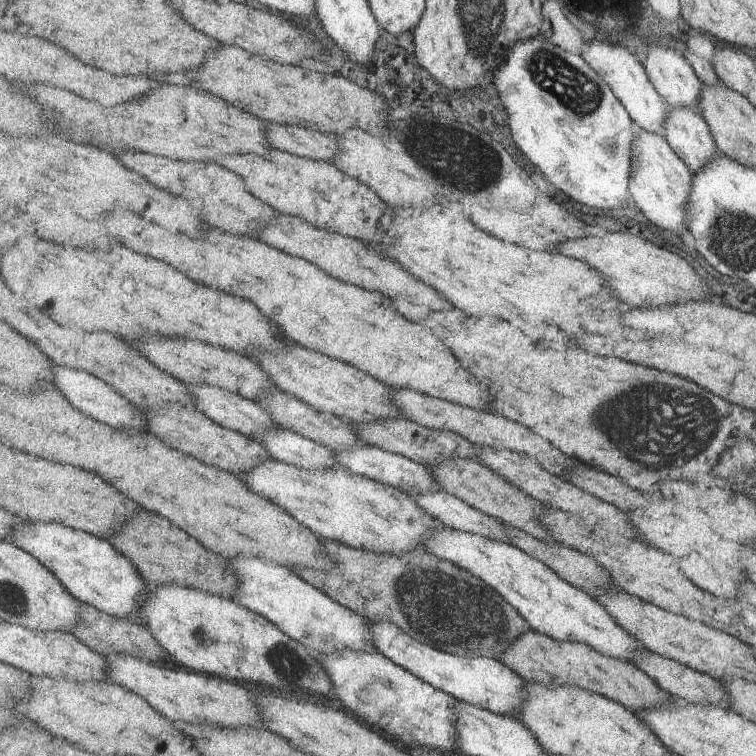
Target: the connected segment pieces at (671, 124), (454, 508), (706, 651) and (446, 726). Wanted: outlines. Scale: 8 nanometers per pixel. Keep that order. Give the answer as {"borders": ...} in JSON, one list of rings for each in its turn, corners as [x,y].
{"borders":[[[[668,106],[665,136],[690,171],[699,172],[717,153],[714,139],[698,108]]],[[[447,491],[428,492],[413,495],[413,500],[433,518],[441,520],[445,527],[478,534],[489,540],[509,542],[501,523],[492,516],[485,516],[480,510],[469,506]]],[[[624,590],[611,594],[603,593],[598,601],[609,610],[611,616],[614,616],[627,632],[633,634],[637,640],[641,640],[648,650],[690,666],[710,677],[717,678],[719,668],[727,664],[729,660],[735,660],[735,656],[749,656],[751,652],[747,644],[740,641],[738,637],[733,638],[725,632],[719,632],[690,617],[663,610],[639,598],[633,598]]],[[[345,649],[328,655],[318,653],[318,658],[335,682],[335,692],[342,707],[351,709],[373,726],[379,726],[405,746],[425,746],[450,755],[463,754],[459,748],[461,736],[457,732],[458,701],[455,696],[436,689],[378,651],[369,654]]]]}

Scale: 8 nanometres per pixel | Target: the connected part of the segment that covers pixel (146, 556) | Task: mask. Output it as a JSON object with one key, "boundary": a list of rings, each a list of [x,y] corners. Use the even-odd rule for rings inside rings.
{"boundary":[[[147,512],[137,514],[129,523],[129,530],[115,534],[109,540],[119,552],[132,560],[149,585],[156,588],[178,584],[229,599],[239,594],[239,578],[234,564],[223,560],[221,556],[215,556],[183,528],[174,526],[161,515]]]}

